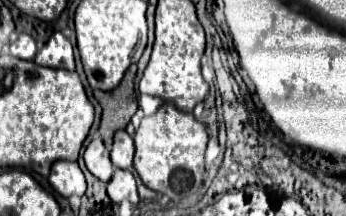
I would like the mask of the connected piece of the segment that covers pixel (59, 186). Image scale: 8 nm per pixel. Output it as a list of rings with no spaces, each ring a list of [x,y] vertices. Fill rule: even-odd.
[[[56,161],[48,177],[52,189],[62,197],[82,195],[86,191],[86,179],[74,161]]]

